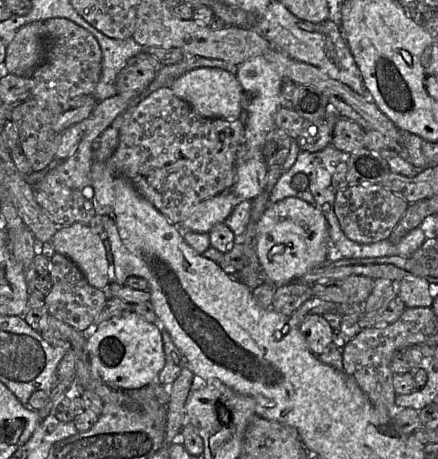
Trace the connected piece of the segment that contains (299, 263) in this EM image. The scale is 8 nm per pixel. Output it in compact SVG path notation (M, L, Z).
M287 197L269 205L257 225L256 252L272 285L298 280L332 257L328 223L321 211L306 201Z

